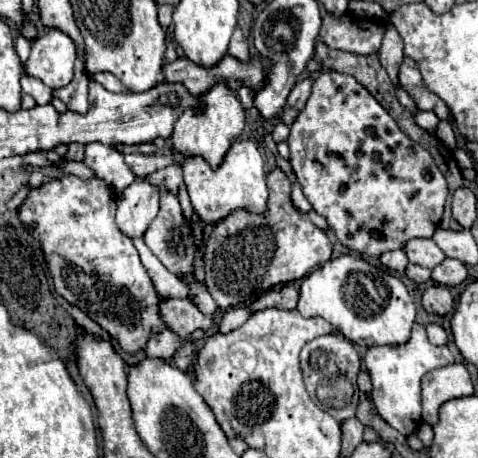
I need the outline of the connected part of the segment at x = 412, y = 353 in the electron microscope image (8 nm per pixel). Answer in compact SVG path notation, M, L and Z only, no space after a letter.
M414 324L408 344L402 344L396 348L388 348L388 346L368 348L363 363L374 384L370 398L378 410L378 414L392 428L396 428L402 436L410 436L414 432L414 428L418 428L422 422L422 418L420 418L420 414L422 414L422 402L420 402L422 376L434 368L448 366L452 362L454 362L454 356L448 350L448 346L434 346L428 342L424 324Z

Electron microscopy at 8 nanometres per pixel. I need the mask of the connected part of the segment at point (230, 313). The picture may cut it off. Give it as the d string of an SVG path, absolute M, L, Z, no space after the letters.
M230 308L222 316L222 322L218 326L218 332L220 334L228 334L228 332L240 328L250 316L252 316L252 312L248 312L248 308Z

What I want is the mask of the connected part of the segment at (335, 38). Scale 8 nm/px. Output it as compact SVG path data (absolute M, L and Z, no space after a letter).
M324 14L322 18L320 36L328 48L338 48L352 54L368 56L380 48L384 34L386 34L386 24L358 20L352 18L350 14L346 14L342 20L336 20L330 14Z

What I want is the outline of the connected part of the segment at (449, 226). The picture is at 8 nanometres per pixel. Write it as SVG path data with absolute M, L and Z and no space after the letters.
M448 196L448 202L446 202L446 210L444 210L444 218L440 222L440 228L444 228L444 230L462 230L460 224L450 214L450 196Z

